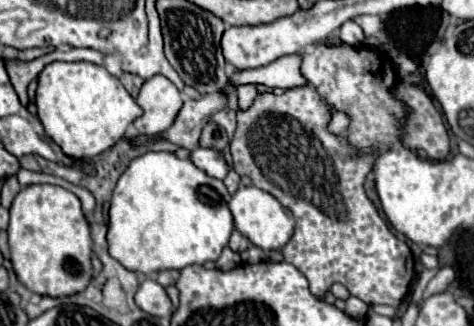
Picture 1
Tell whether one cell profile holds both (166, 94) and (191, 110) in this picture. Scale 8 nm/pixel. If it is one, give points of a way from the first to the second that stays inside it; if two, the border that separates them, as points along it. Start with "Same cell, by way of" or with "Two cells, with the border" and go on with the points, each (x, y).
Two cells, with the border (159, 136), (166, 129), (169, 129), (176, 120), (176, 115), (178, 115), (178, 111), (182, 108), (184, 98)

